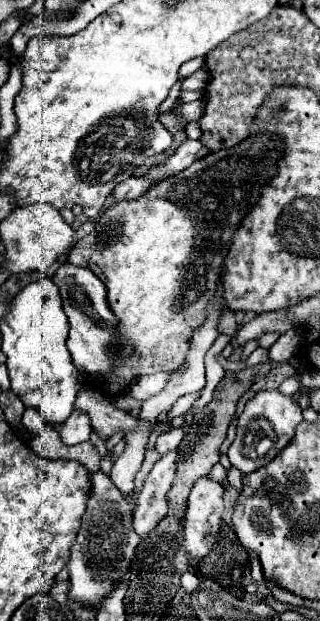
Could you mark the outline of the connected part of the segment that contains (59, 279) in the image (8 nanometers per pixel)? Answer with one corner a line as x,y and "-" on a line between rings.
64,263
58,267
58,271
52,277
54,285
60,289
62,297
62,309
70,323
70,335
68,335
68,351
74,359
76,369
88,377
94,373
110,373
112,369
112,357
108,357
108,345
112,343
110,335
116,327
116,317
110,313
110,307
106,307
106,289
104,283
86,267
76,267
70,263

